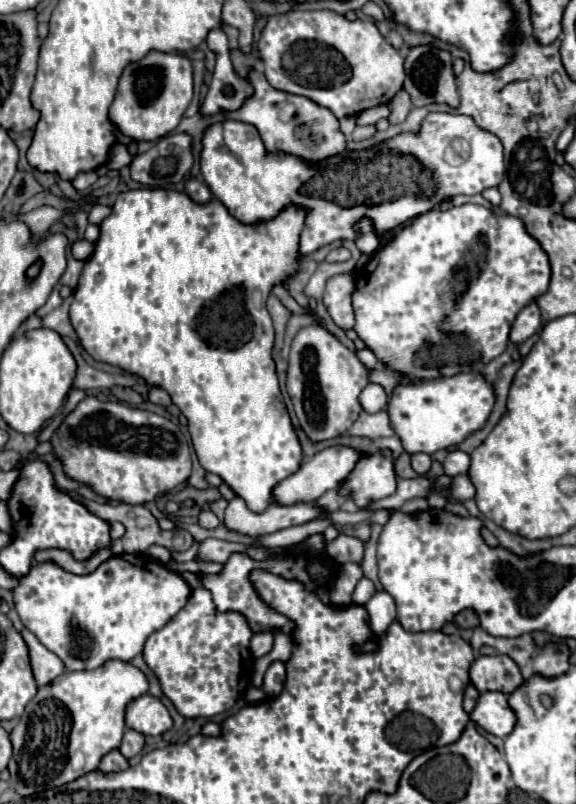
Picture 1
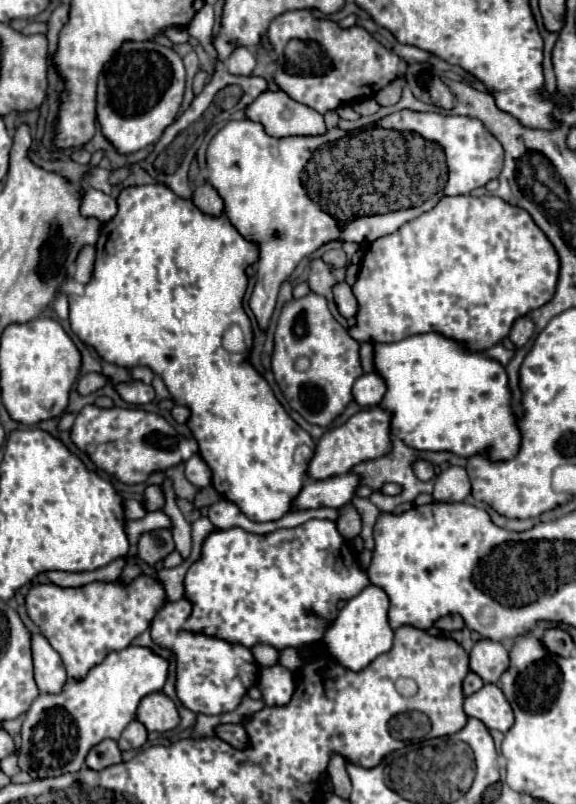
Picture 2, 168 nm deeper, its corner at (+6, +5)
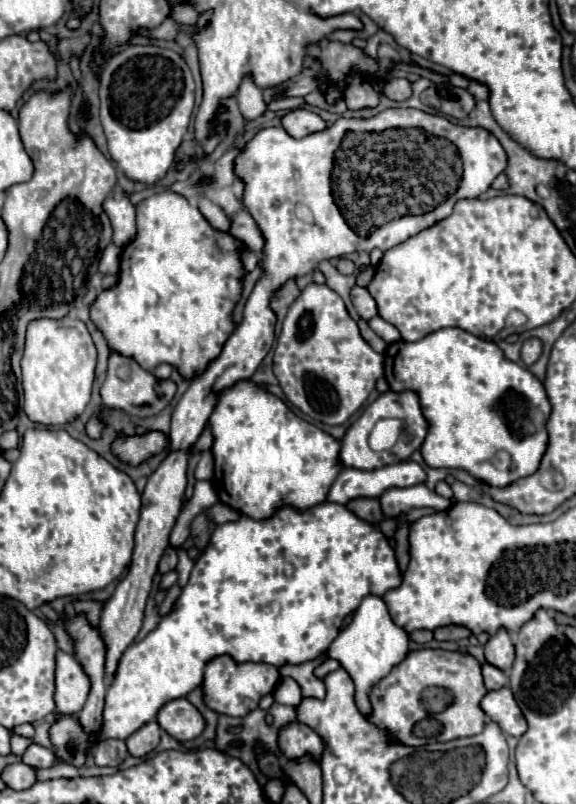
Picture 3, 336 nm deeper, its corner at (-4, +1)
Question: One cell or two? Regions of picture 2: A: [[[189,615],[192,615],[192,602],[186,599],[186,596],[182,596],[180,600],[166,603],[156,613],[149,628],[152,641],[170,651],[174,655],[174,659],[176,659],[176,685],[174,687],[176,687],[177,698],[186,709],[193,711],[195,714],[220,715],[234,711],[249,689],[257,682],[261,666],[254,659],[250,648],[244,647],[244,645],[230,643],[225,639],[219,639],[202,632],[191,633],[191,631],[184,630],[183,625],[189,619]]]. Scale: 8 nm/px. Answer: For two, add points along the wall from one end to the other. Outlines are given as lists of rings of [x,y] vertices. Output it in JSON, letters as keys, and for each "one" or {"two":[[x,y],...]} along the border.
{"A":"one"}

